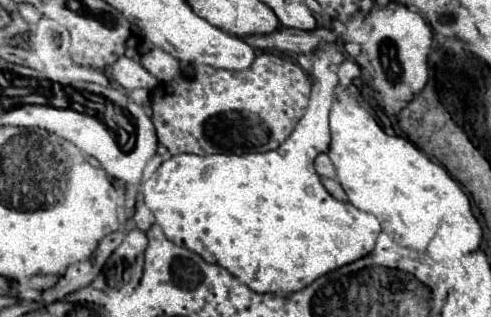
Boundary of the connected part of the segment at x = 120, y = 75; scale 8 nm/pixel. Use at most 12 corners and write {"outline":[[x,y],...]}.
{"outline":[[121,56],[111,76],[125,90],[153,90],[157,78]]}

